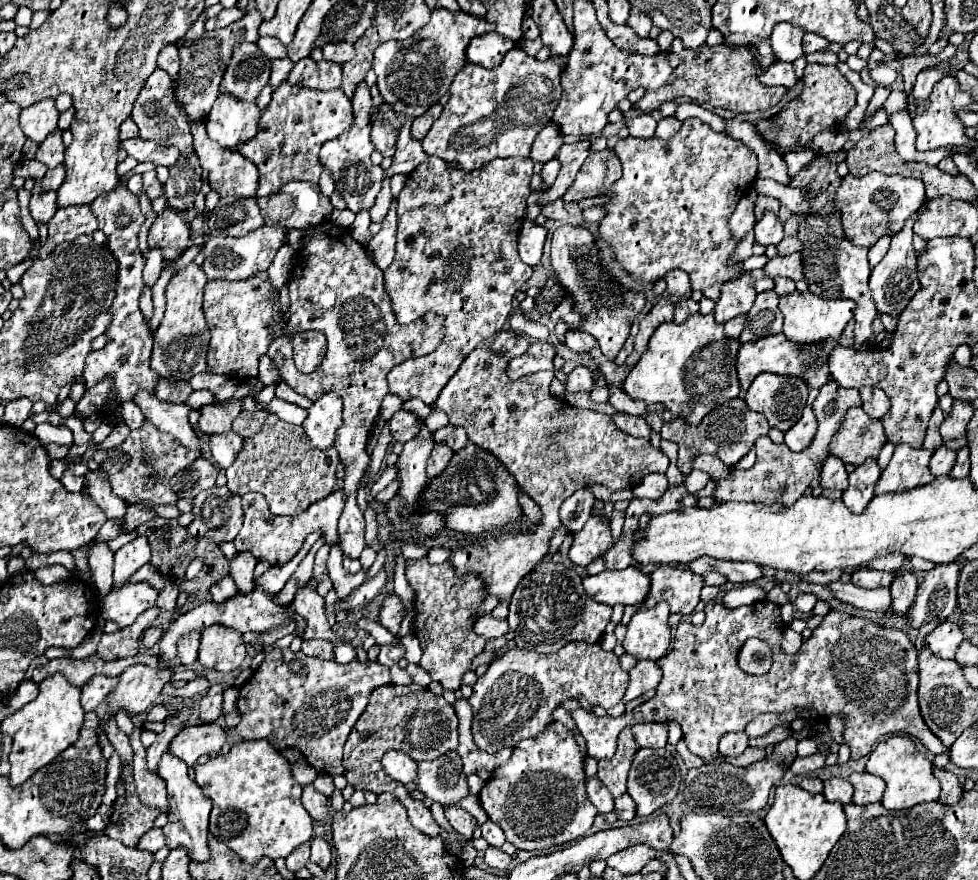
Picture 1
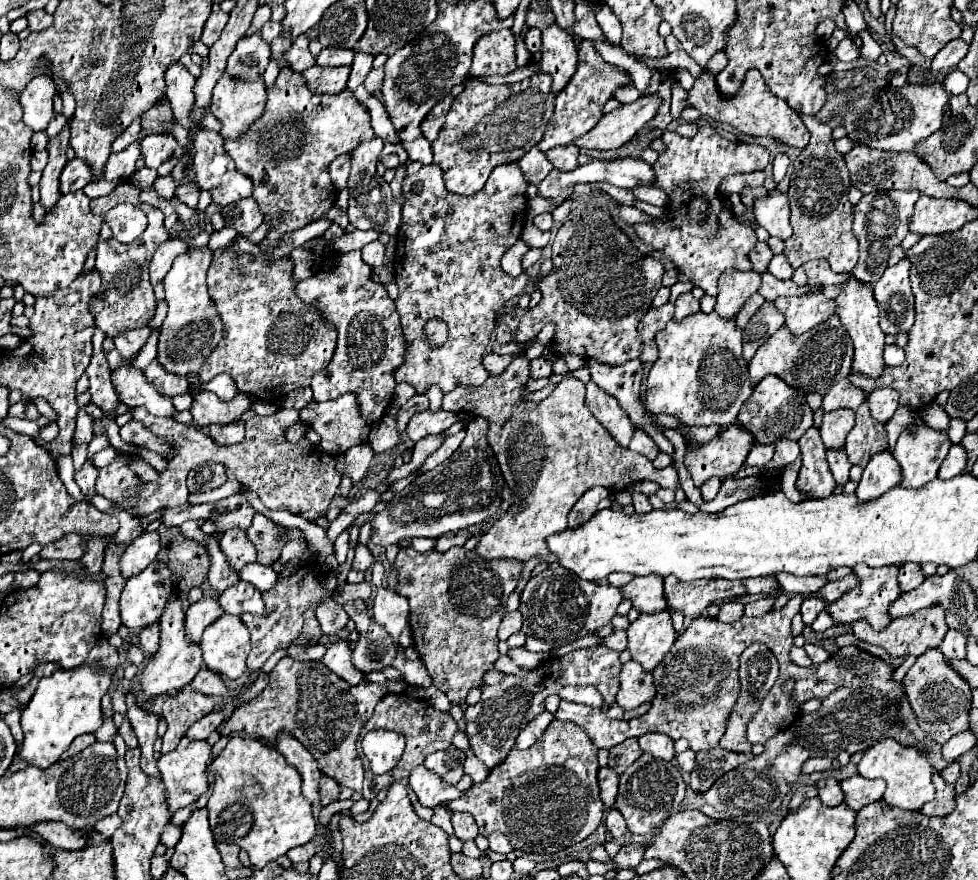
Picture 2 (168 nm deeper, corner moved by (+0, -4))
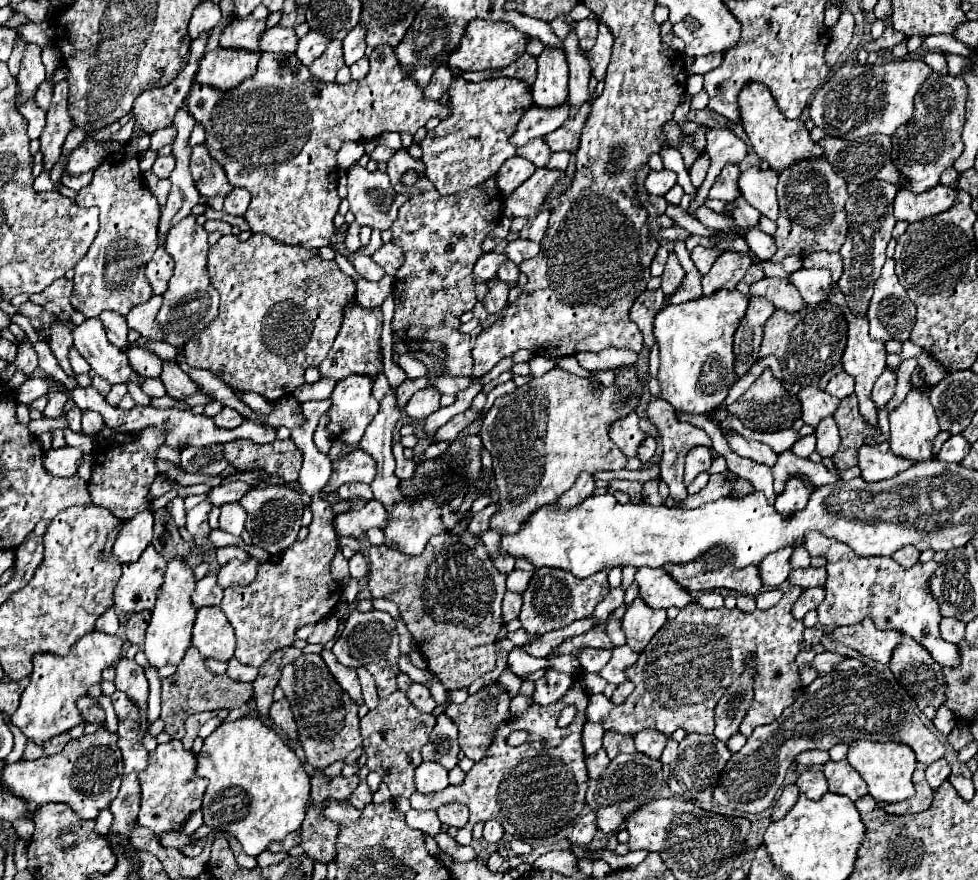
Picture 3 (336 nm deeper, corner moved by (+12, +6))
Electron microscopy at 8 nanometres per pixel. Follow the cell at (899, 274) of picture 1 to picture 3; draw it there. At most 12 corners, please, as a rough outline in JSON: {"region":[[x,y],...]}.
{"region":[[893,260],[875,284],[867,320],[877,342],[909,340],[915,306]]}

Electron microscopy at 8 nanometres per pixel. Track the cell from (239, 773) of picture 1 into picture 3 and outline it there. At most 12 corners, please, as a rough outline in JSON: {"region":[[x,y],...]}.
{"region":[[263,720],[205,738],[205,824],[245,854],[299,830],[301,758]]}

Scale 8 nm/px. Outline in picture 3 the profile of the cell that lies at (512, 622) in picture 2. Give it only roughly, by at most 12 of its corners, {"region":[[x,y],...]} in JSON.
{"region":[[507,592],[503,598],[503,618],[511,622],[521,612],[521,594]]}

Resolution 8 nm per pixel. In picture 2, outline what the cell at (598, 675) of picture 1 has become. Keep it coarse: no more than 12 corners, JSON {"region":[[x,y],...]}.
{"region":[[579,648],[527,674],[503,674],[465,710],[487,768],[569,684],[595,686],[613,706],[619,654]]}

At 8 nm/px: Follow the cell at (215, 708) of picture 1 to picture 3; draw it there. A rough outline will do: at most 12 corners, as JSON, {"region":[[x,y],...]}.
{"region":[[199,712],[185,722],[185,750],[193,748],[199,728],[217,712]]}

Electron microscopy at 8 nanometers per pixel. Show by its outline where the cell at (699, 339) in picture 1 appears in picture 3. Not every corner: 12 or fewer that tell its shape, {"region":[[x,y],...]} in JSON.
{"region":[[717,290],[655,316],[663,398],[723,404],[749,296]]}

